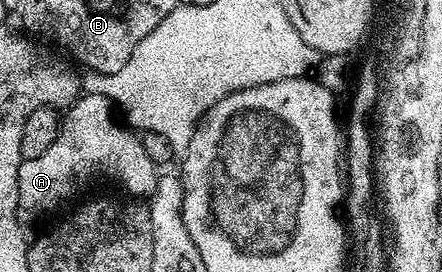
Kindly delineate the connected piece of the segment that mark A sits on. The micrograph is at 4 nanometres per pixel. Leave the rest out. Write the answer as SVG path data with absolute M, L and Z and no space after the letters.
M91 92L81 93L80 97L63 111L60 120L60 131L58 132L58 136L54 136L54 144L50 144L50 148L46 148L46 152L42 152L42 156L37 156L35 160L21 161L20 167L18 168L18 204L16 205L16 215L18 216L21 226L31 228L31 226L34 225L35 222L43 216L43 214L50 213L51 210L59 204L59 202L66 201L67 198L83 184L83 182L88 182L91 178L109 178L110 181L117 182L117 184L120 185L126 193L128 193L125 195L131 196L136 200L144 200L152 195L154 188L156 187L156 179L158 177L156 165L152 163L150 156L146 156L146 148L142 148L139 137L137 137L137 135L133 133L127 125L121 124L121 126L119 126L119 124L116 123L116 118L112 115L112 110L114 111L114 103L106 96Z

